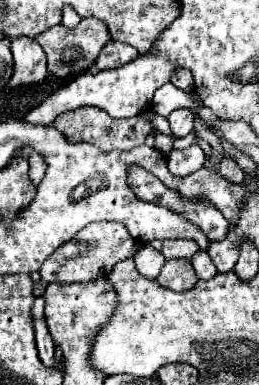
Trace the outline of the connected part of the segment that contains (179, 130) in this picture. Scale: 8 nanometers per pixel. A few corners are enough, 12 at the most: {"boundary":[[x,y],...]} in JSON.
{"boundary":[[188,107],[168,115],[176,137],[186,137],[194,125],[194,113]]}

